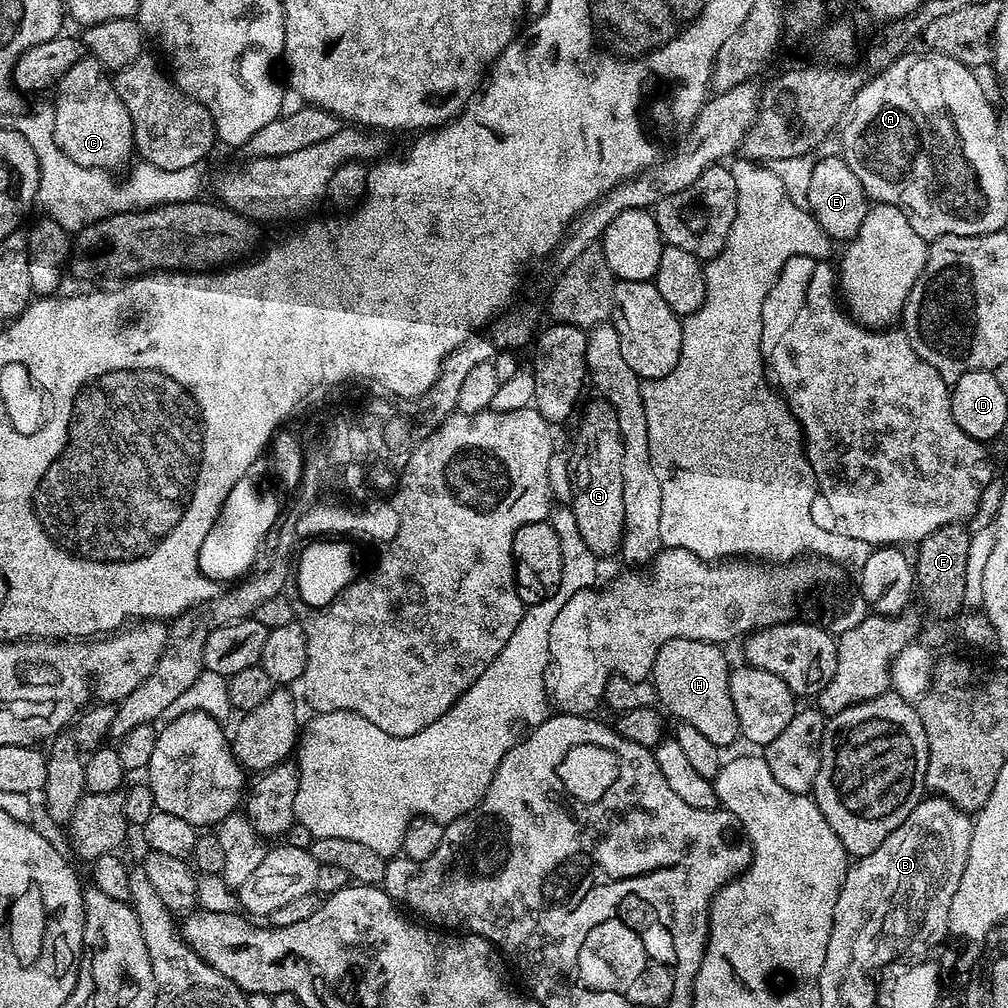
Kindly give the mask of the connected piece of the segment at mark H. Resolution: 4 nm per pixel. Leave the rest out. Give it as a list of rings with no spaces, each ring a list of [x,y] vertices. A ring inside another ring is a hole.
[[[671,640],[656,655],[650,677],[657,701],[680,716],[676,718],[683,723],[710,738],[721,750],[727,749],[727,744],[734,743],[740,736],[738,710],[734,710],[734,698],[730,698],[730,663],[723,650],[720,644],[708,644],[704,640]]]

